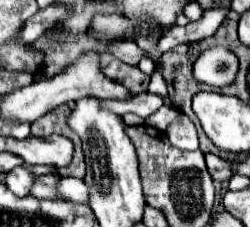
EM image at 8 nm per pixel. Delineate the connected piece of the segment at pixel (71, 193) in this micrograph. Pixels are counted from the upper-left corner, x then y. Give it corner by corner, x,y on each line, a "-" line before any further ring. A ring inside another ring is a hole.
61,177
59,183
55,185
57,189
57,199
61,201
71,201
77,205
89,205
89,187
83,179
77,177

